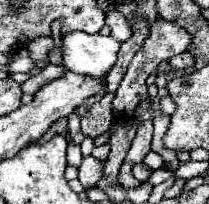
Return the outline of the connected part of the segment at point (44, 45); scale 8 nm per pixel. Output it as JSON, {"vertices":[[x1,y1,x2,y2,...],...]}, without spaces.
{"vertices":[[40,37,28,45,30,56,35,61,48,60,48,53,54,48,52,37]]}

